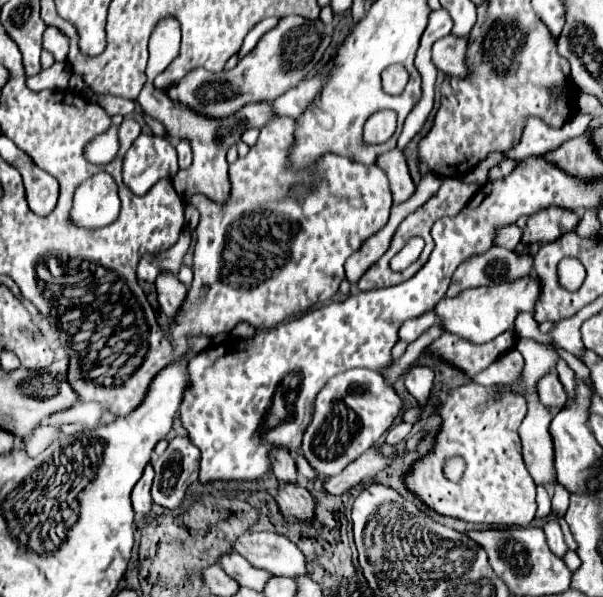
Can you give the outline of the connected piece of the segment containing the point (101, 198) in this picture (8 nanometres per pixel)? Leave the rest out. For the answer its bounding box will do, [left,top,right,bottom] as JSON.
[70,172,120,228]

